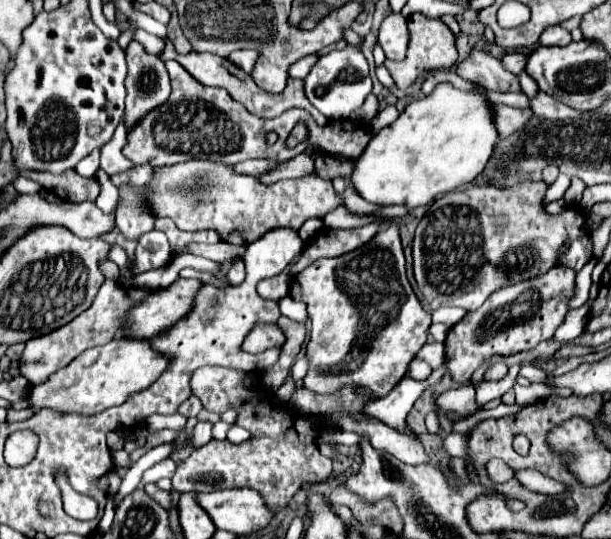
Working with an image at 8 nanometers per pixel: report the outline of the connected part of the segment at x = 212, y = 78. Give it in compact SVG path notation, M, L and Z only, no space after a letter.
M164 40L164 44L166 44L166 46L164 46L162 54L158 56L162 62L166 62L166 60L176 60L176 62L182 64L198 82L202 82L204 86L220 86L220 88L228 90L228 94L230 94L236 102L240 102L248 112L252 112L252 114L256 114L256 116L260 116L260 118L274 118L274 116L280 116L282 112L286 112L286 110L290 110L290 108L304 108L306 112L312 114L312 118L316 120L318 126L324 126L324 124L328 122L328 120L306 100L306 96L304 96L304 92L302 92L302 80L290 78L290 80L288 80L288 86L286 86L280 94L270 94L270 92L264 92L262 88L258 88L256 82L254 82L246 72L242 72L240 68L236 68L236 66L234 66L232 62L228 62L226 58L218 58L218 56L214 56L214 54L196 54L196 52L190 52L190 54L186 54L186 56L180 56L180 54L176 54L172 42Z

